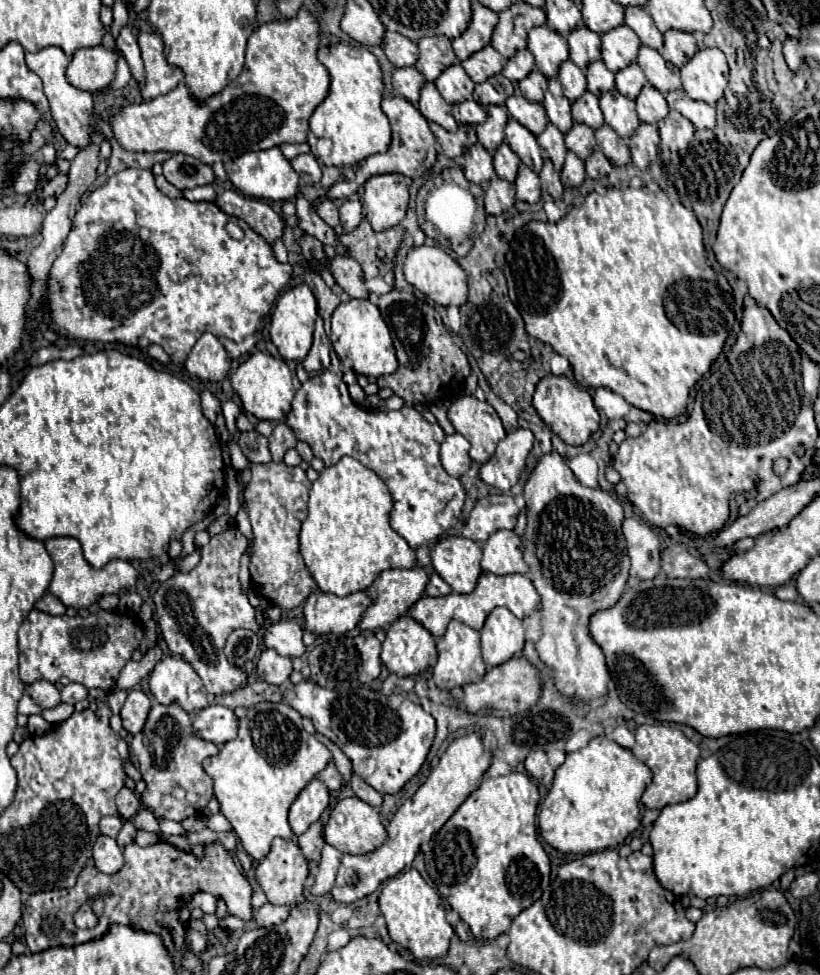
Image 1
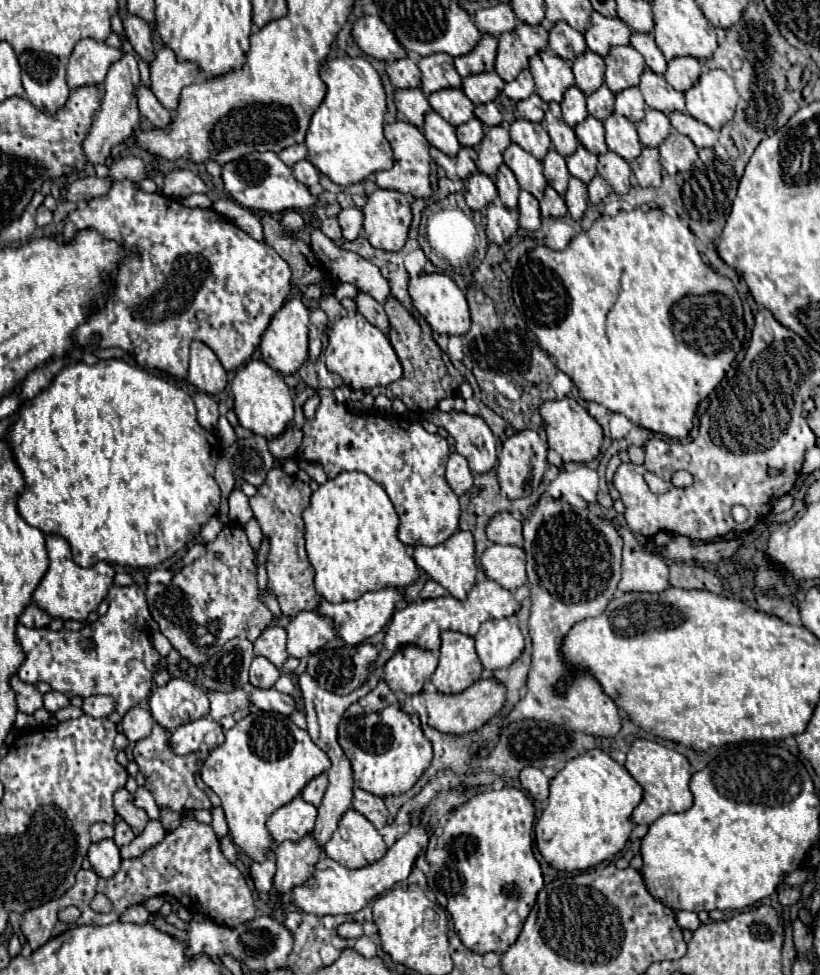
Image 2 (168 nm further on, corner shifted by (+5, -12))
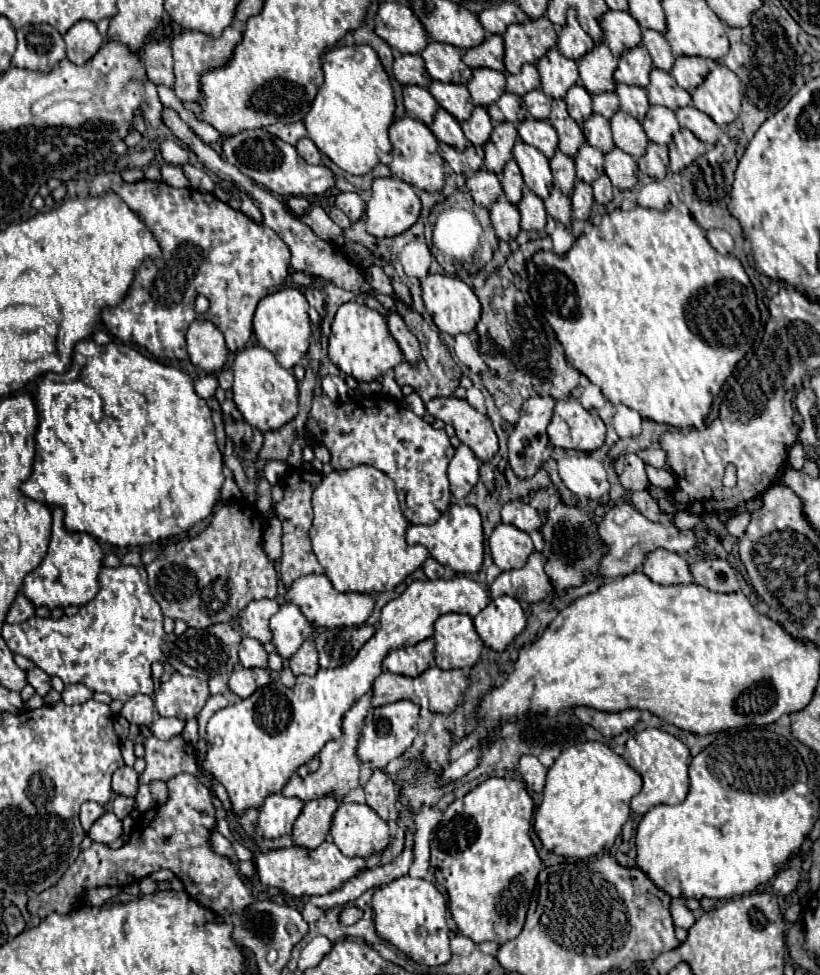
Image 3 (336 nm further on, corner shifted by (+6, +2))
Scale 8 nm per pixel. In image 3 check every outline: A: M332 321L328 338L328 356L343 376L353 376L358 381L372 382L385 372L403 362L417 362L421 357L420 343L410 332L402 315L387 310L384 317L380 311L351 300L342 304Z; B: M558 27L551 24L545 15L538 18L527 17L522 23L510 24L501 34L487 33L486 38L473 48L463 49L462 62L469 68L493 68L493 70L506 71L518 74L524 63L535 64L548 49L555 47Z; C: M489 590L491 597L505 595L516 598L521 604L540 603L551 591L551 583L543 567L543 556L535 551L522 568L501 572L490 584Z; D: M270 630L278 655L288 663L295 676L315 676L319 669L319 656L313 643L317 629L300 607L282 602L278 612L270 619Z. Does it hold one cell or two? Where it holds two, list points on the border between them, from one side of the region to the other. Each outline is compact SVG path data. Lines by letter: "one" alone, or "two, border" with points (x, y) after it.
A: two, border (385, 316), (387, 331), (405, 358)
B: two, border (501, 35), (502, 66), (505, 70)
C: one
D: two, border (311, 638), (307, 639), (285, 660)

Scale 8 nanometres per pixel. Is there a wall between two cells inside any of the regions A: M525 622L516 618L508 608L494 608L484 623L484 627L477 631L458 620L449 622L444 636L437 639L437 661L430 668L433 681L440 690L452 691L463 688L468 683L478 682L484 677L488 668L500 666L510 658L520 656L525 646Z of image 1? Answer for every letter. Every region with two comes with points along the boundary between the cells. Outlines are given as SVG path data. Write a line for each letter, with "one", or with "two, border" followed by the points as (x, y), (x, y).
A: two, border (479, 631), (480, 655), (487, 668)

